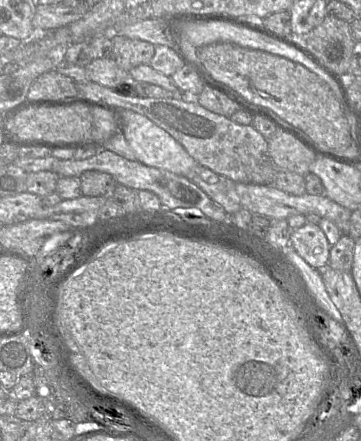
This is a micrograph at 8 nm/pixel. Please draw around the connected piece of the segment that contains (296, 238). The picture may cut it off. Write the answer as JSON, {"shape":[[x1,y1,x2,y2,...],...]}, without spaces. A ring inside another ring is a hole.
{"shape":[[306,223,293,230,290,243,298,255,313,268,323,270,328,266,331,246,319,226]]}

